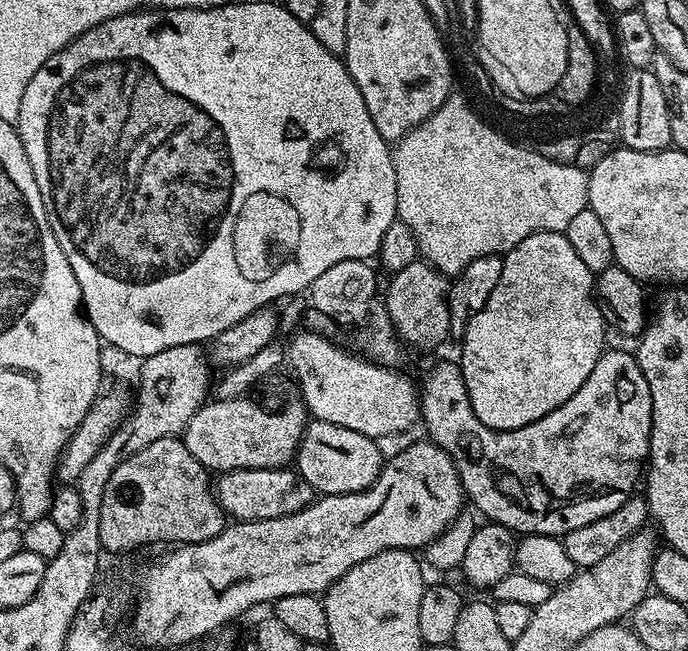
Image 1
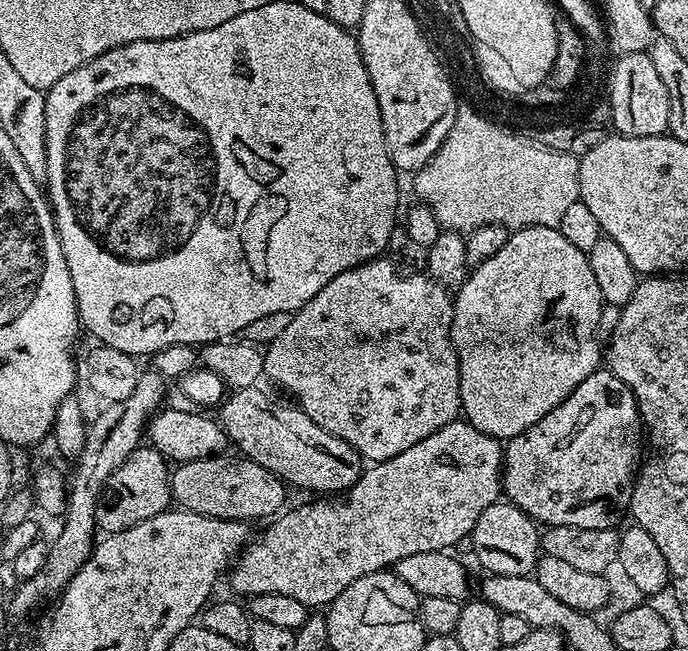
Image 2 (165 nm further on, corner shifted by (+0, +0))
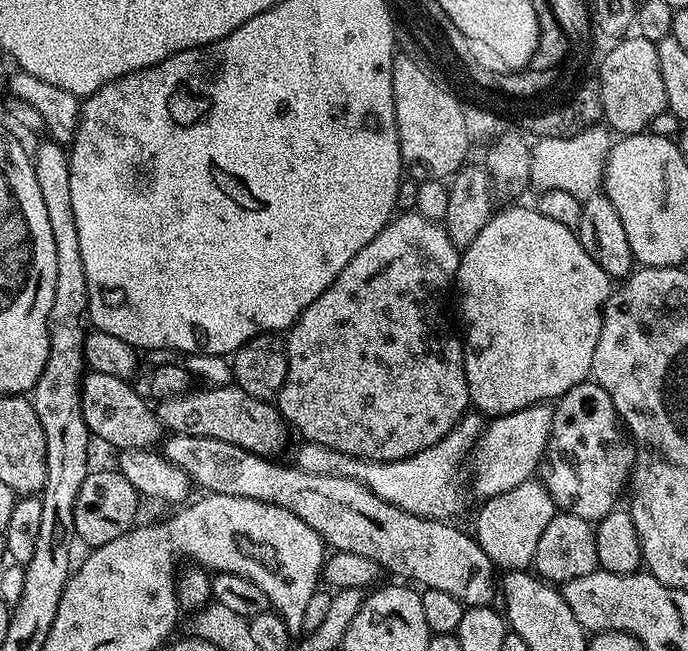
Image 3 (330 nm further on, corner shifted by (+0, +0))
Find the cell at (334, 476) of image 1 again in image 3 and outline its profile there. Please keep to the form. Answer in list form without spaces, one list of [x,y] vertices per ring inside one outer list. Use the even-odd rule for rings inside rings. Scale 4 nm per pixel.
[[[204,386],[201,392],[188,392],[185,396],[169,395],[155,405],[156,417],[172,434],[194,434],[230,442],[256,456],[271,457],[280,452],[288,440],[289,425],[285,424],[275,403],[252,397],[237,386]]]

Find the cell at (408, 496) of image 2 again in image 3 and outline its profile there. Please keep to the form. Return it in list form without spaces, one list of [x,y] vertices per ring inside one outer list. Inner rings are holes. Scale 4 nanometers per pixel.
[[[541,402],[489,419],[470,453],[471,491],[476,491],[480,498],[487,498],[506,494],[506,490],[514,490],[514,486],[522,486],[522,482],[533,479],[540,461],[544,459],[548,440],[552,437],[553,411],[551,403]]]

